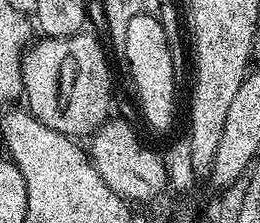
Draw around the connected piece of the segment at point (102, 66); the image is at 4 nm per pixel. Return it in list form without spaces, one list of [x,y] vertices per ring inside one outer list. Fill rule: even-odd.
[[[89,33],[71,35],[70,37],[40,37],[25,50],[21,60],[22,69],[22,99],[27,110],[42,125],[50,125],[58,133],[69,137],[91,136],[109,118],[108,106],[112,103],[112,75],[108,72],[108,59],[100,48],[100,43]]]

